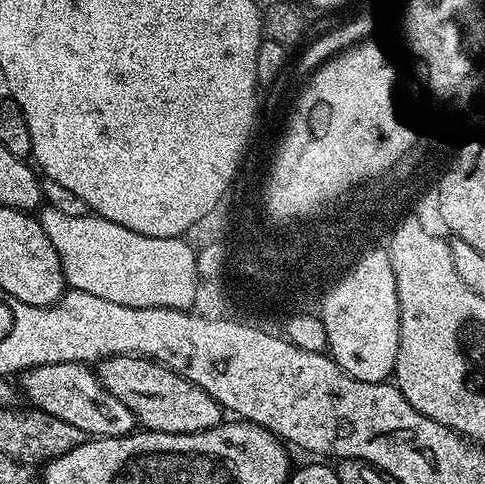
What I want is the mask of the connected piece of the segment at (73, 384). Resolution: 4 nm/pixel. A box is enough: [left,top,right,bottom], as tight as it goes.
[17,363,137,439]

